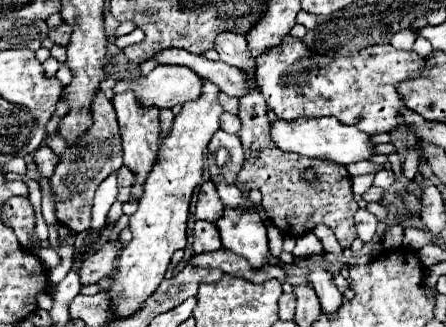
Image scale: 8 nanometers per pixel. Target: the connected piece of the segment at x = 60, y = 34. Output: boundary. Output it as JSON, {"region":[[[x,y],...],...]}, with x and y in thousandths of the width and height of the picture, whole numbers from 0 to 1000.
{"region":[[[137,73],[132,86],[110,92],[110,116],[114,116],[114,128],[123,128],[123,135],[141,135],[141,141],[150,141],[155,98],[159,98],[159,92],[150,92],[150,80],[141,80],[141,73]]]}

